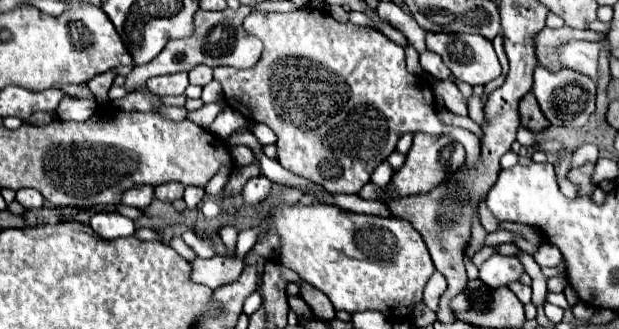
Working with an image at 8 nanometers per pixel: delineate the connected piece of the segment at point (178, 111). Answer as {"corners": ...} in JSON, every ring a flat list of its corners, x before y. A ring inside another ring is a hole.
{"corners":[[159,105,155,109,155,113,159,113,165,119,171,119,171,121,181,121,181,119,187,117,187,109,185,107,163,107,163,105]]}

